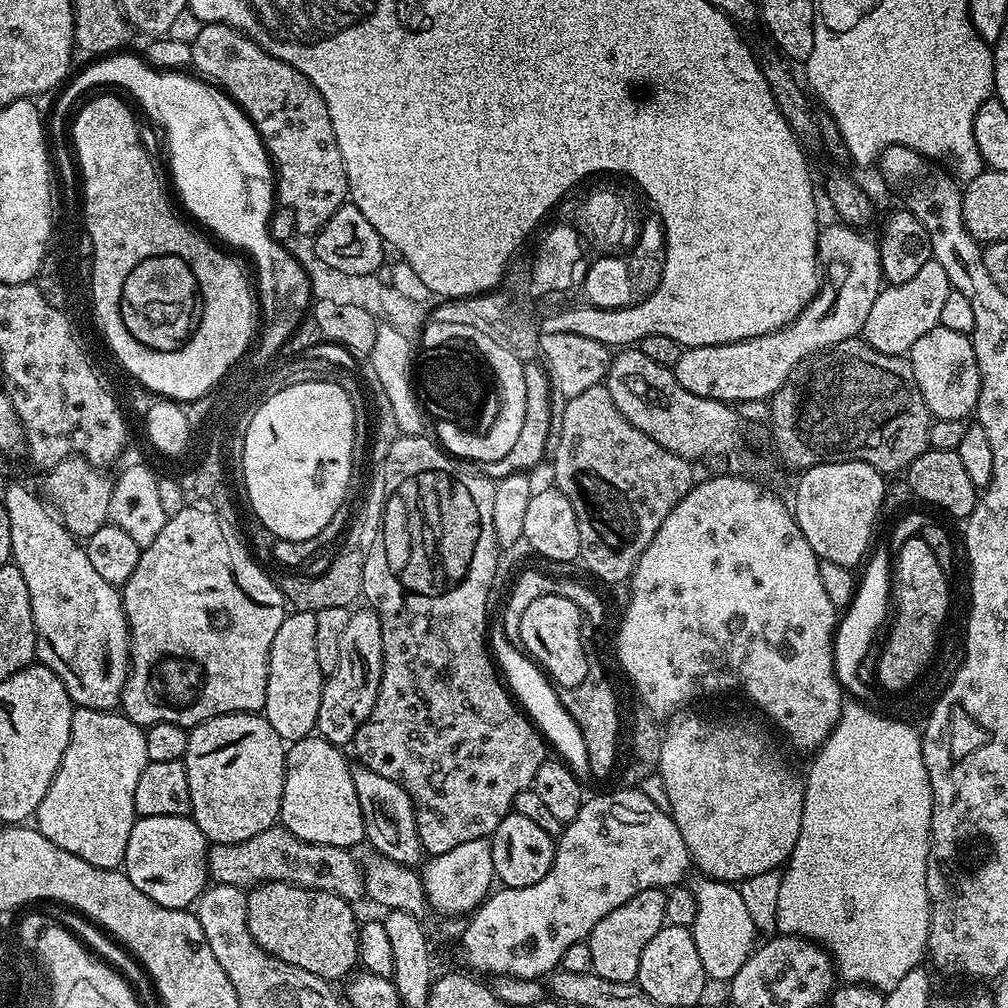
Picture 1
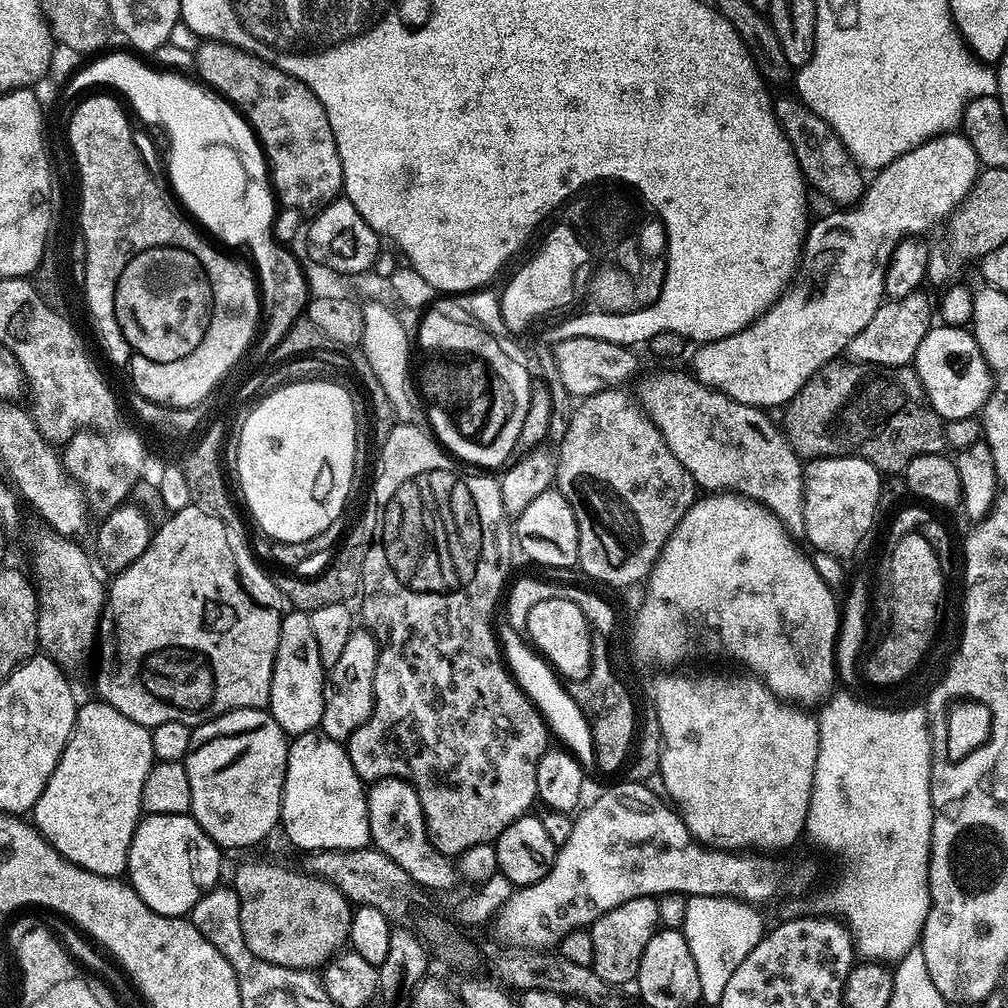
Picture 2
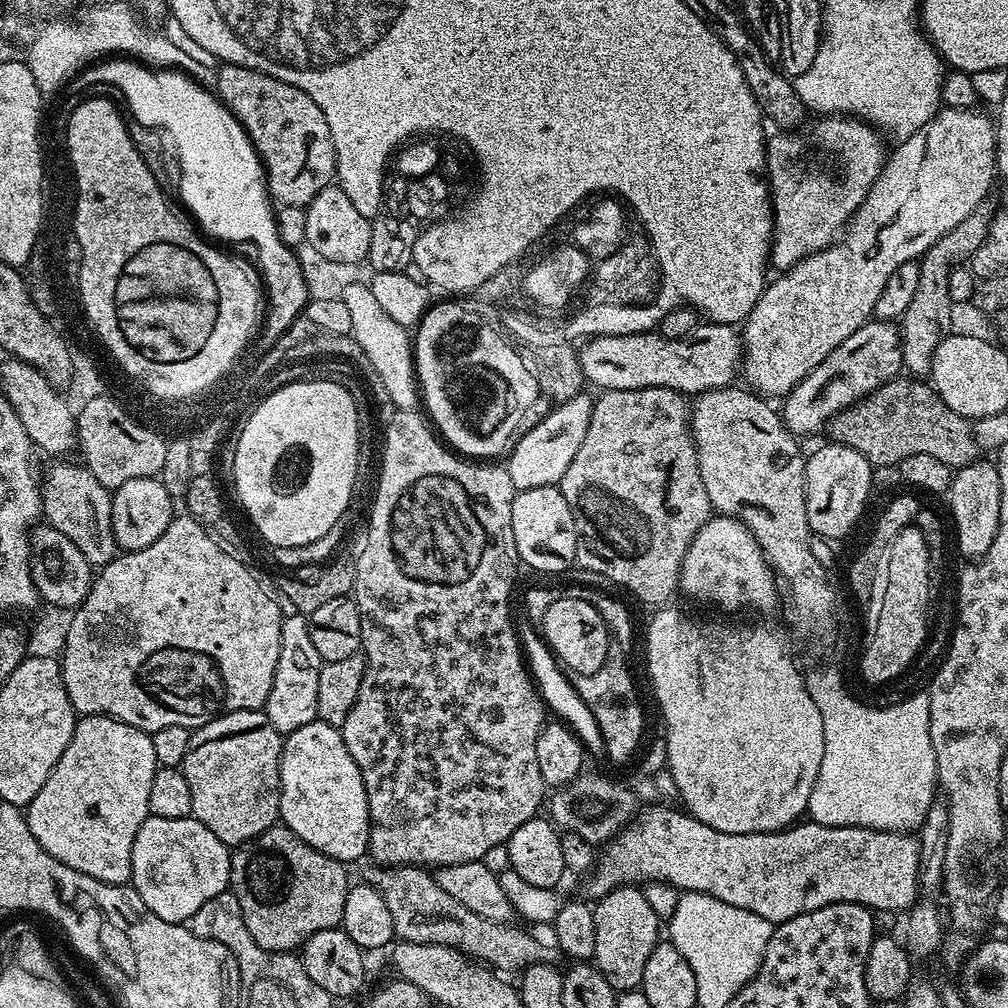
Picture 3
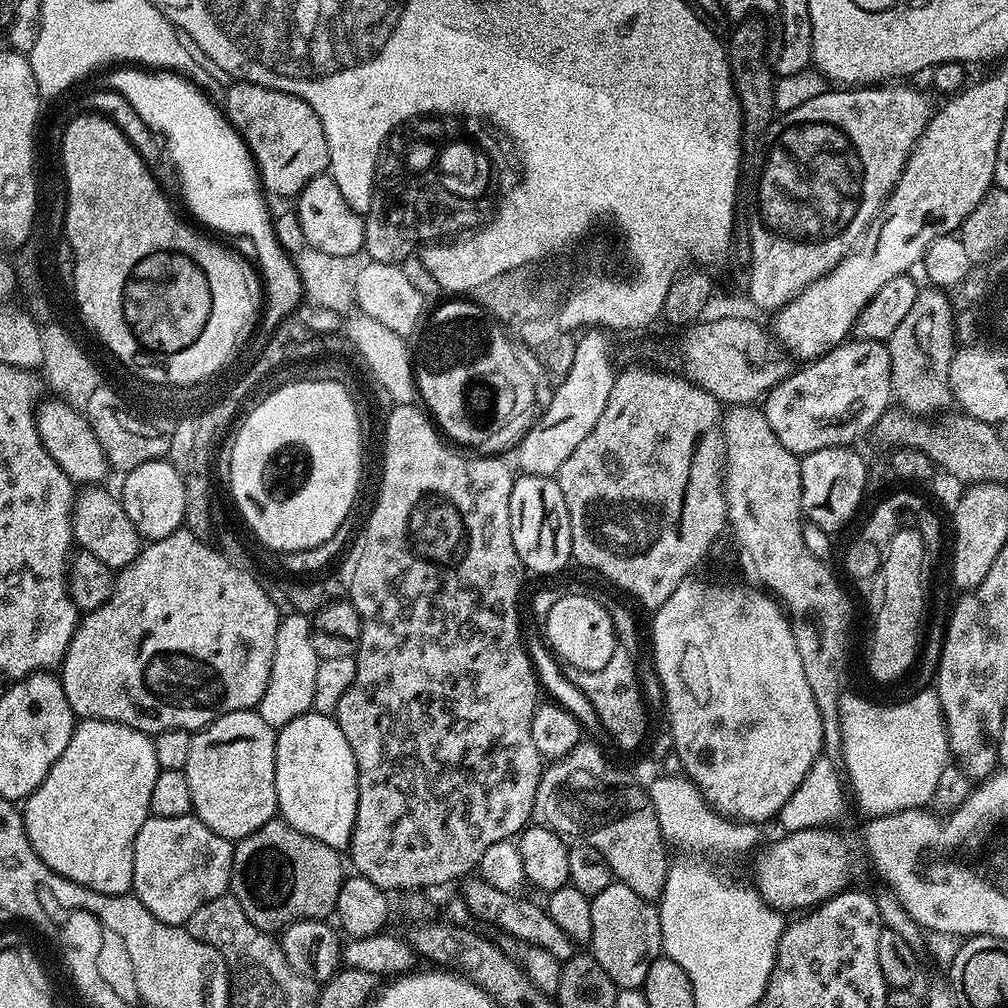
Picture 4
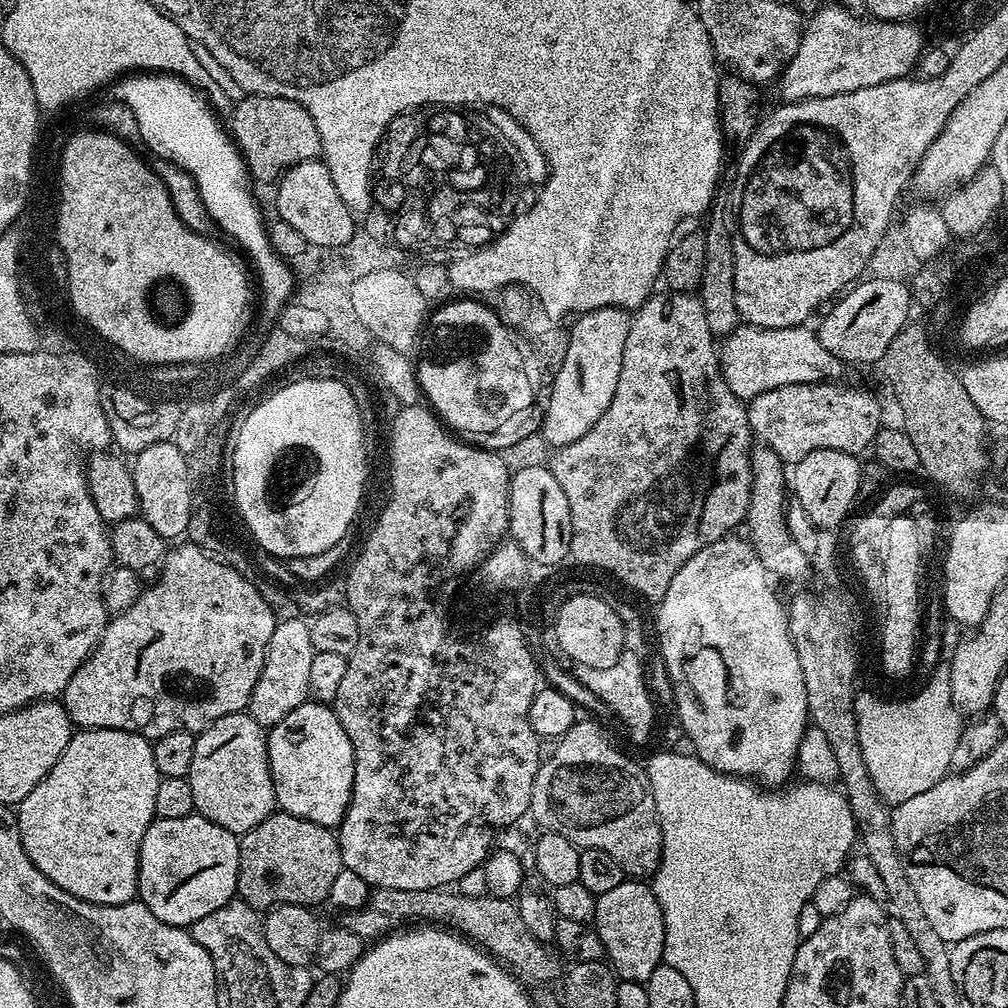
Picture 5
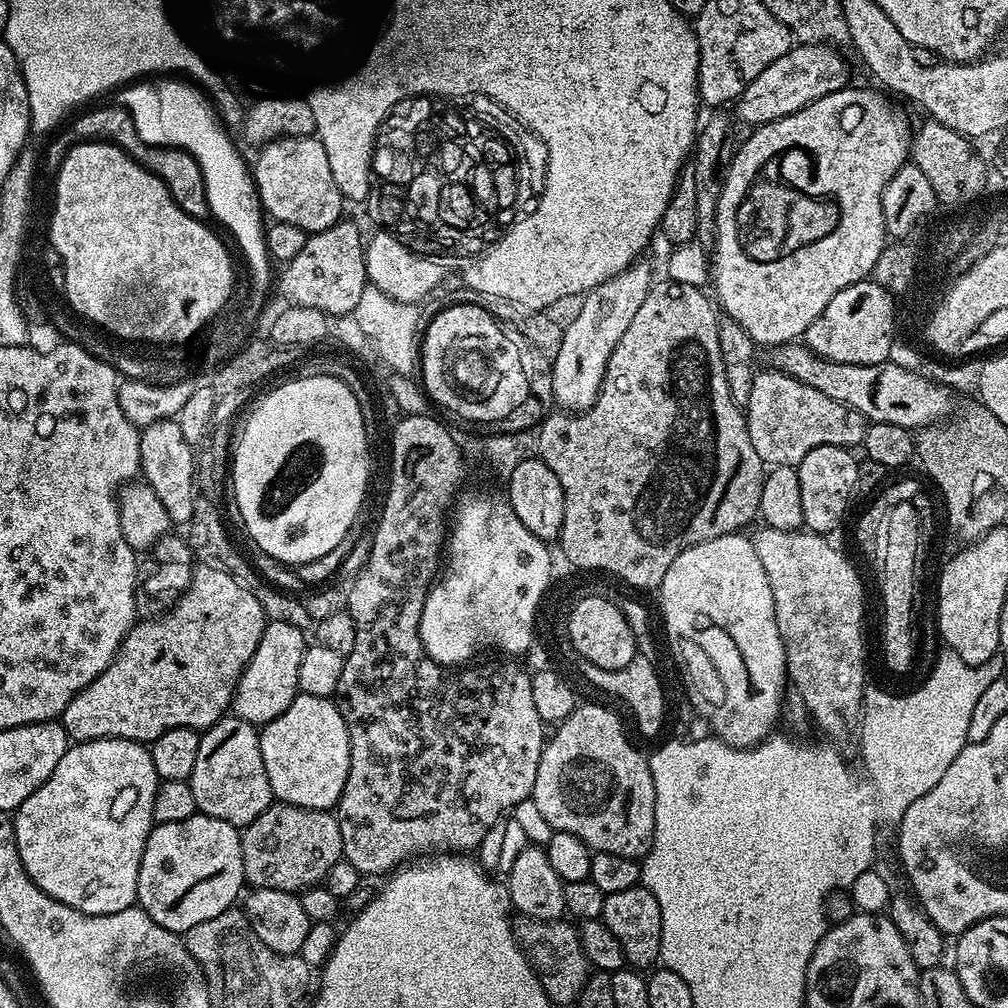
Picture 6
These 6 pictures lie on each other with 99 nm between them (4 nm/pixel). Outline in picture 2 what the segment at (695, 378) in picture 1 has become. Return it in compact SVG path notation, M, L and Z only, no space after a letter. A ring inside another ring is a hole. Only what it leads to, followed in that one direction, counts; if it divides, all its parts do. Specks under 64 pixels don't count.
M951 130L939 136L931 136L926 142L922 142L914 150L910 150L906 154L902 154L898 158L894 158L894 162L887 164L885 168L879 169L875 173L876 176L871 178L870 183L865 187L864 195L852 207L845 207L843 210L835 210L829 216L824 216L820 221L813 223L809 227L805 238L804 246L800 253L798 267L795 269L794 275L791 277L790 283L780 293L774 303L766 309L762 315L756 317L753 324L746 325L742 330L738 330L734 334L730 334L721 340L710 340L706 344L701 344L695 350L692 356L692 368L697 380L705 384L708 388L714 388L717 392L721 392L723 396L729 396L732 400L737 400L743 404L748 404L751 408L761 410L773 410L779 406L787 405L788 401L793 400L802 390L802 386L806 386L806 382L816 372L820 371L825 364L831 364L837 359L839 352L843 353L847 349L849 342L855 338L866 326L866 322L870 322L870 318L874 318L874 314L879 310L881 304L885 303L884 294L884 275L888 269L888 264L892 261L894 250L898 246L898 242L902 242L908 236L920 236L928 234L932 227L941 220L947 221L952 213L963 204L964 199L968 197L968 191L976 185L976 178L982 171L982 165L978 154L974 152L974 146L959 131Z

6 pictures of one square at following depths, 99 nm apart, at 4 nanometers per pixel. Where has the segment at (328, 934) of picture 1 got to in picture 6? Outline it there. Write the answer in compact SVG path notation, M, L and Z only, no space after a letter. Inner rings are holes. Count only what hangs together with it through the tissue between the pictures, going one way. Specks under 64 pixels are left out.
M273 802L240 833L244 878L252 888L300 894L326 878L330 866L344 854L342 830L335 815L323 808L303 808Z

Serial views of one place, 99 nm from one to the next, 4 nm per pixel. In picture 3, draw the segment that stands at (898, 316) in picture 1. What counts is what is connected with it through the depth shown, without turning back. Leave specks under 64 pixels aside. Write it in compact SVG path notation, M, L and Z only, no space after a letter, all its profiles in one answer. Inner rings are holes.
M853 338L843 340L838 347L819 364L798 386L794 386L787 396L783 397L782 419L785 428L797 438L805 438L811 432L816 432L820 427L827 425L831 417L838 412L837 406L820 404L820 396L828 392L828 380L833 380L844 392L860 392L867 394L873 388L879 388L885 380L893 379L894 372L890 369L899 365L902 360L902 344L896 340L860 340Z

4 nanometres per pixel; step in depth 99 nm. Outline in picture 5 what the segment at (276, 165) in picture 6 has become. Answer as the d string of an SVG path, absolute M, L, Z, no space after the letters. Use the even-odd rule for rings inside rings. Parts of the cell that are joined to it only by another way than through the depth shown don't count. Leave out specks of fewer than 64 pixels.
M323 159L295 164L280 177L275 188L275 215L290 222L290 226L294 226L294 230L298 230L298 234L302 234L302 238L306 238L311 247L340 250L336 248L357 239L357 217L348 209L346 202L342 202L342 197L338 195L338 186L334 186L334 178L330 178L330 170L324 165Z

